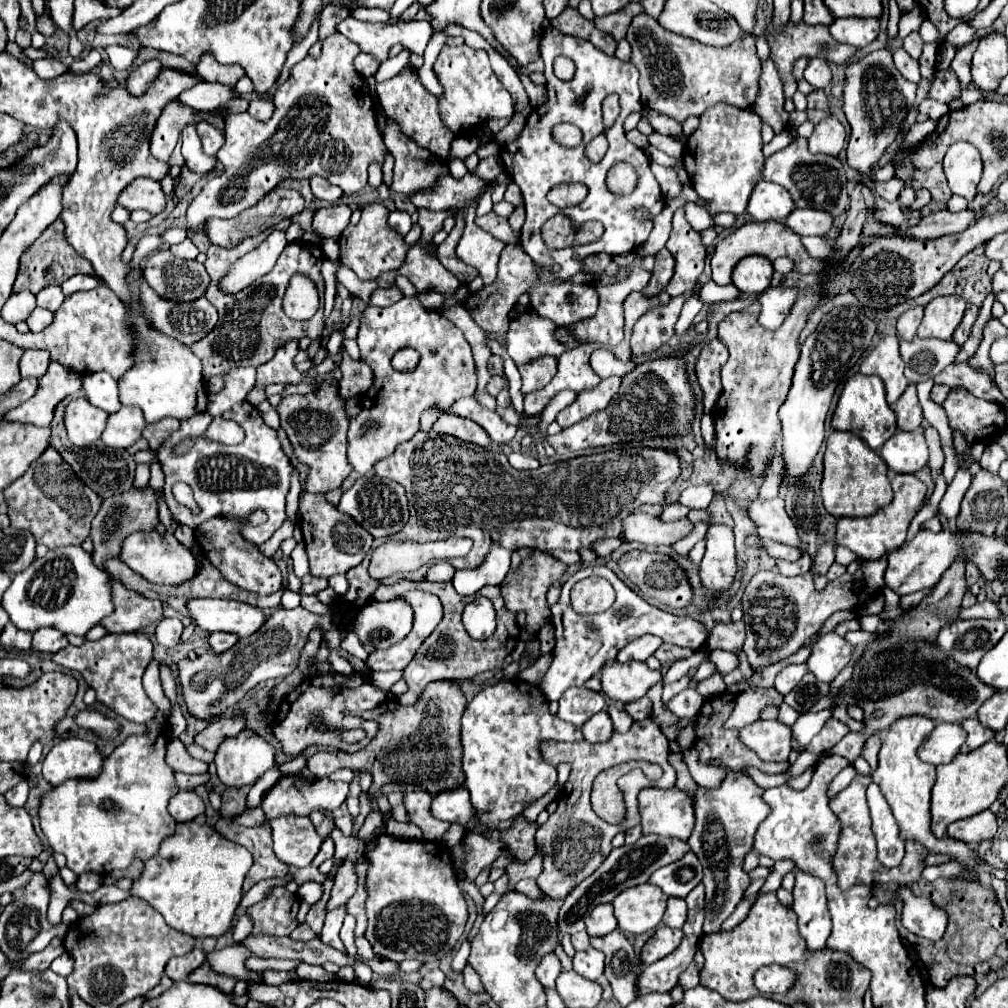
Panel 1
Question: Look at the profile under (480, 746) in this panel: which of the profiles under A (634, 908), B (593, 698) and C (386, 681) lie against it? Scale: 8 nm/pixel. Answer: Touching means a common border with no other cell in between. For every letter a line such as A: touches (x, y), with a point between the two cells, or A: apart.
A: apart
B: touches (567, 721)
C: apart

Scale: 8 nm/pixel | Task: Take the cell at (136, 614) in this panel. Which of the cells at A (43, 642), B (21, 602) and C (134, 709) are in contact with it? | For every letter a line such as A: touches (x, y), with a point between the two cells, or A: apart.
A: apart
B: touches (112, 602)
C: touches (125, 632)

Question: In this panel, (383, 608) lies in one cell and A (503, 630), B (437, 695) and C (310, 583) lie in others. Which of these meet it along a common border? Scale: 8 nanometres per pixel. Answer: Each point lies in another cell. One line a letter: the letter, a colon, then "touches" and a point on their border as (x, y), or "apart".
A: touches (386, 600)
B: apart
C: apart

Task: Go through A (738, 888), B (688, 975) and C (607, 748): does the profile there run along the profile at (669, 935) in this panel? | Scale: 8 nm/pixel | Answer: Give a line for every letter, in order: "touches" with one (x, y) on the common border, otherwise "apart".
A: apart
B: apart
C: apart

